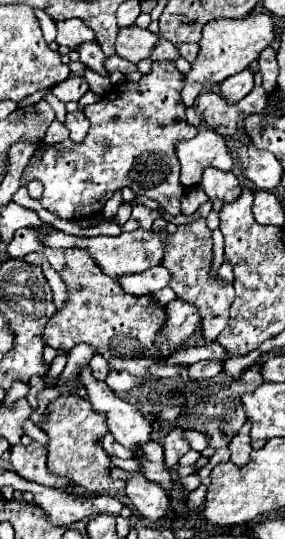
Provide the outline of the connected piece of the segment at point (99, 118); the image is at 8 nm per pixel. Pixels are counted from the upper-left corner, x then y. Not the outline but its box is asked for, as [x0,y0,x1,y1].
[21,62,199,220]

